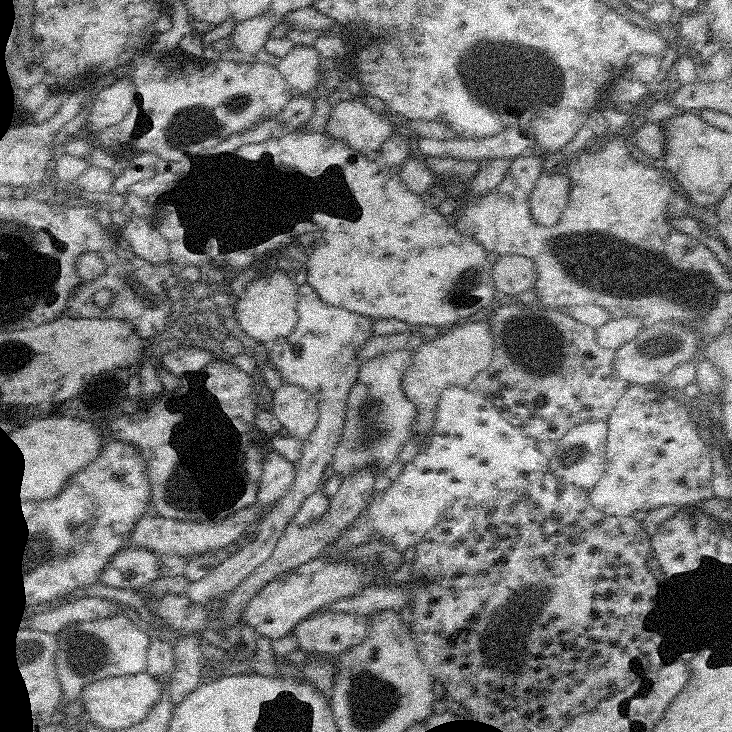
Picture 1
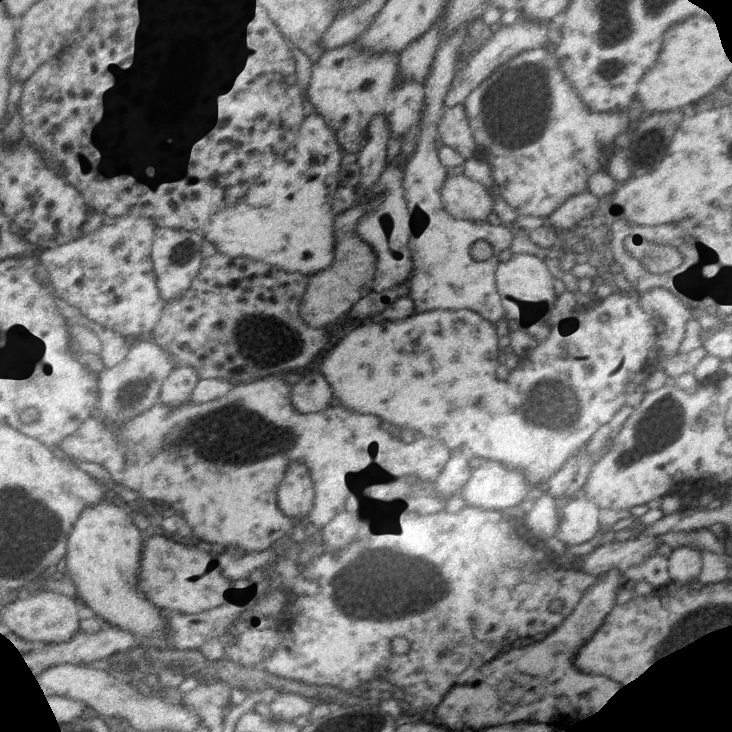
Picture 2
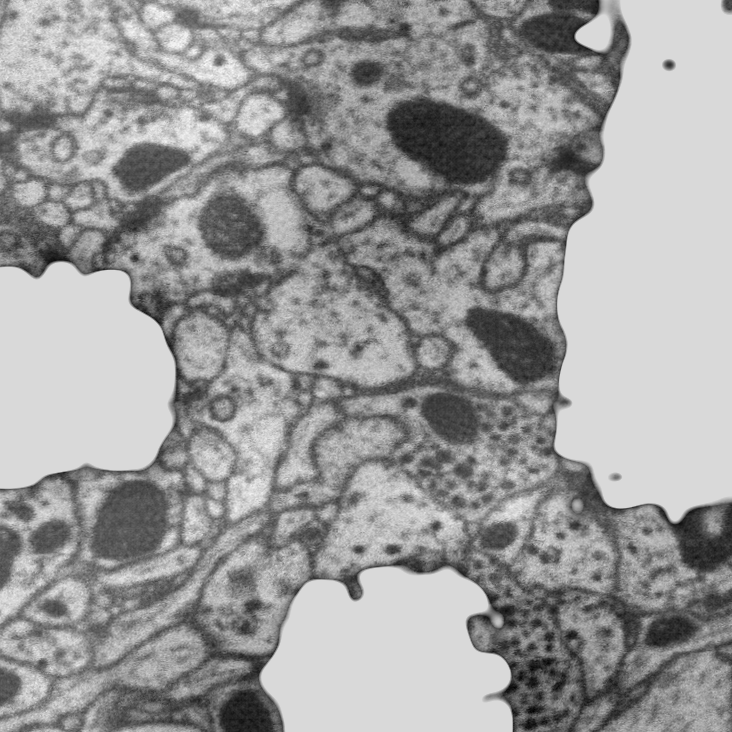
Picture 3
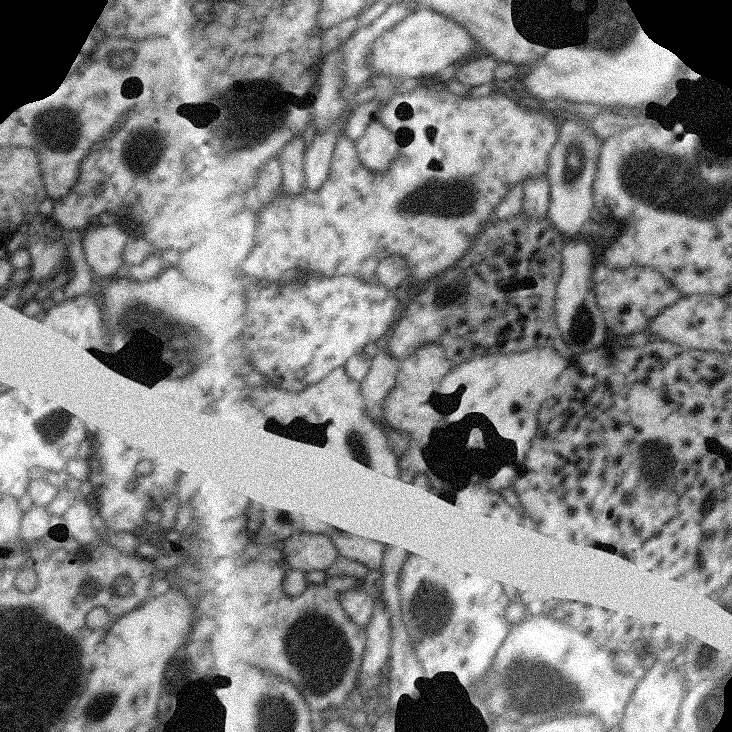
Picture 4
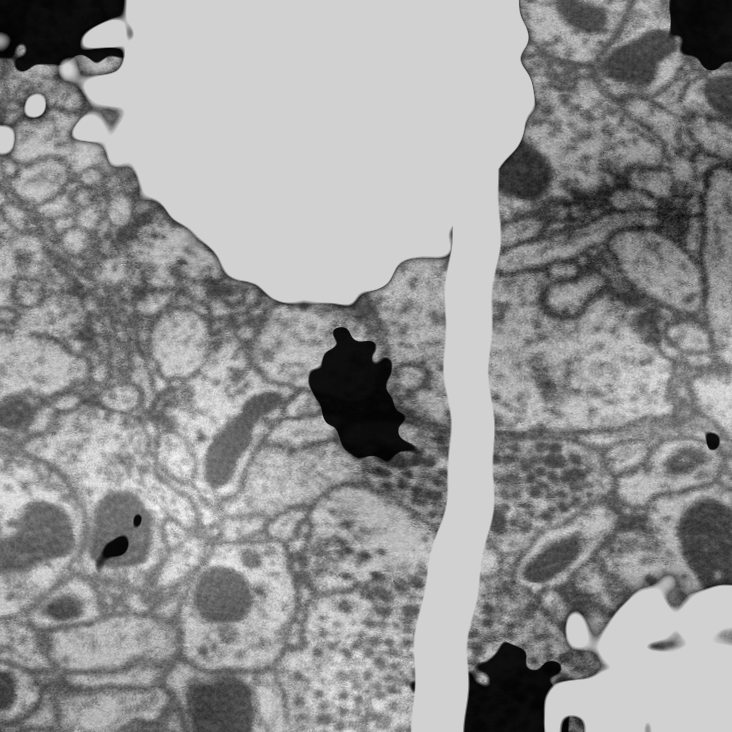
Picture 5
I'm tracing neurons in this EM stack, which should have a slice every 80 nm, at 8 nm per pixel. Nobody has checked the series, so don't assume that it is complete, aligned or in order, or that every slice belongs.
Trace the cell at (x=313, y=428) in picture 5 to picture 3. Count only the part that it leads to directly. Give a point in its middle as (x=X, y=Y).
(x=298, y=465)

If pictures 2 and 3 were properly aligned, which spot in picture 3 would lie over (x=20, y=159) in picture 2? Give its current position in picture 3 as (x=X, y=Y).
(x=596, y=691)

